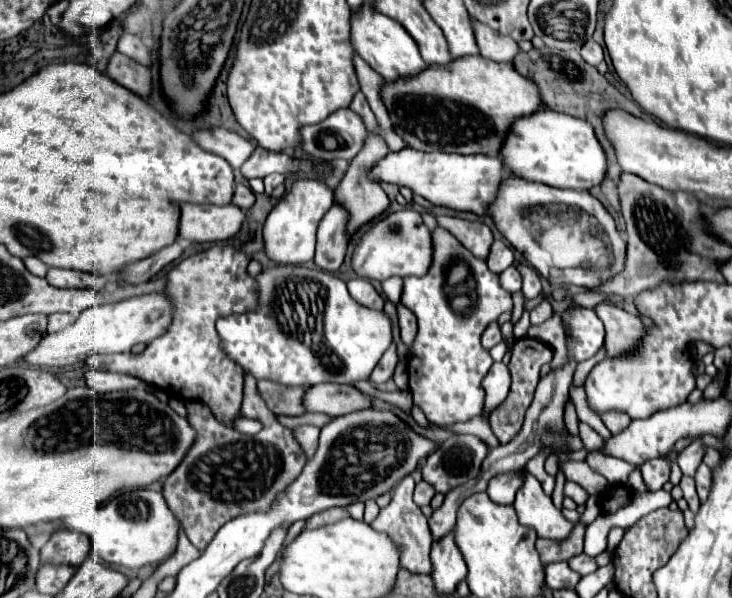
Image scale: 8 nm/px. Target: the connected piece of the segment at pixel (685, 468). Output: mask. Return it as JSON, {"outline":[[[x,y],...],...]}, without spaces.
{"outline":[[[695,440],[679,454],[677,464],[685,476],[695,476],[699,464],[703,462],[703,456],[705,456],[705,444],[701,440]]]}

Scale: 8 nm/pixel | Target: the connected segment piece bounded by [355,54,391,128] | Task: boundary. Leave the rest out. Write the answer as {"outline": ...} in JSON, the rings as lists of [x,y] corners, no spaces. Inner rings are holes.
{"outline":[[[355,54],[355,70],[357,70],[359,84],[361,84],[361,92],[369,98],[369,104],[373,104],[373,110],[377,114],[377,120],[379,120],[381,128],[389,128],[391,122],[389,122],[387,110],[385,110],[385,106],[381,102],[383,78],[371,66],[367,66],[365,60],[361,60],[361,56],[357,56],[357,54]]]}

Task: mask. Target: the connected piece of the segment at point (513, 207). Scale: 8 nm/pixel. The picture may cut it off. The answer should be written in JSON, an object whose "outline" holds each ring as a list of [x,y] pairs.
{"outline":[[[513,174],[511,176],[505,176],[499,184],[499,190],[497,190],[499,196],[495,196],[495,200],[491,202],[489,210],[487,210],[487,216],[495,222],[497,230],[511,242],[513,248],[517,248],[531,266],[535,266],[535,270],[539,270],[539,274],[549,280],[551,284],[555,286],[583,286],[587,290],[599,286],[599,282],[603,282],[605,278],[609,278],[613,274],[611,266],[607,270],[585,270],[585,268],[555,268],[553,266],[553,260],[551,260],[551,254],[533,238],[529,226],[525,224],[523,220],[523,214],[521,210],[523,208],[529,208],[529,206],[537,206],[537,204],[565,204],[565,206],[573,206],[573,208],[579,208],[587,214],[591,214],[597,224],[607,230],[607,236],[611,240],[611,256],[623,256],[623,260],[619,260],[619,266],[615,266],[615,272],[623,270],[623,264],[625,264],[625,240],[619,236],[617,228],[615,228],[615,222],[611,218],[611,214],[605,210],[605,206],[593,198],[587,190],[579,192],[579,190],[559,190],[559,188],[551,188],[551,186],[545,186],[545,184],[535,184],[535,182],[527,182],[523,178],[515,178]]]}

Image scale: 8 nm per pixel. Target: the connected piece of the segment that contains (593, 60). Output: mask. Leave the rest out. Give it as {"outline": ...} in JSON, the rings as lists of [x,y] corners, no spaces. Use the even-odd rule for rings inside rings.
{"outline":[[[587,40],[581,48],[581,56],[585,58],[587,64],[597,66],[599,62],[603,62],[603,48],[595,40]]]}

